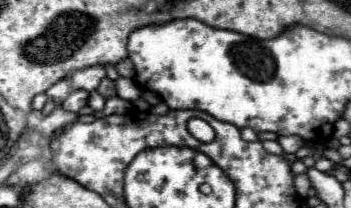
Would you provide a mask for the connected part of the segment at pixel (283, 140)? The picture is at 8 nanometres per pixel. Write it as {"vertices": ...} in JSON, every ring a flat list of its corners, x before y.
{"vertices":[[281,136,277,142,281,144,281,148,283,148,285,154,295,154,305,144,299,136]]}

